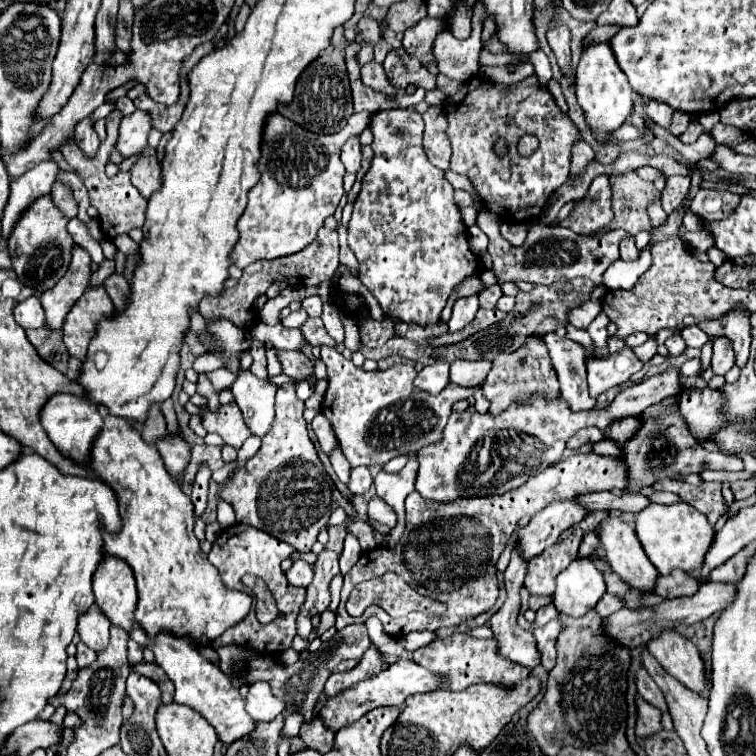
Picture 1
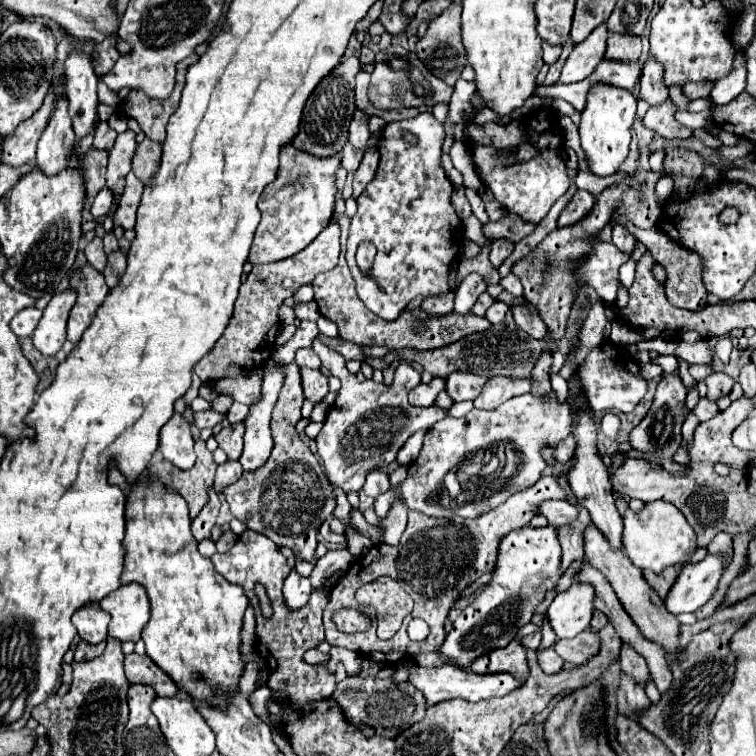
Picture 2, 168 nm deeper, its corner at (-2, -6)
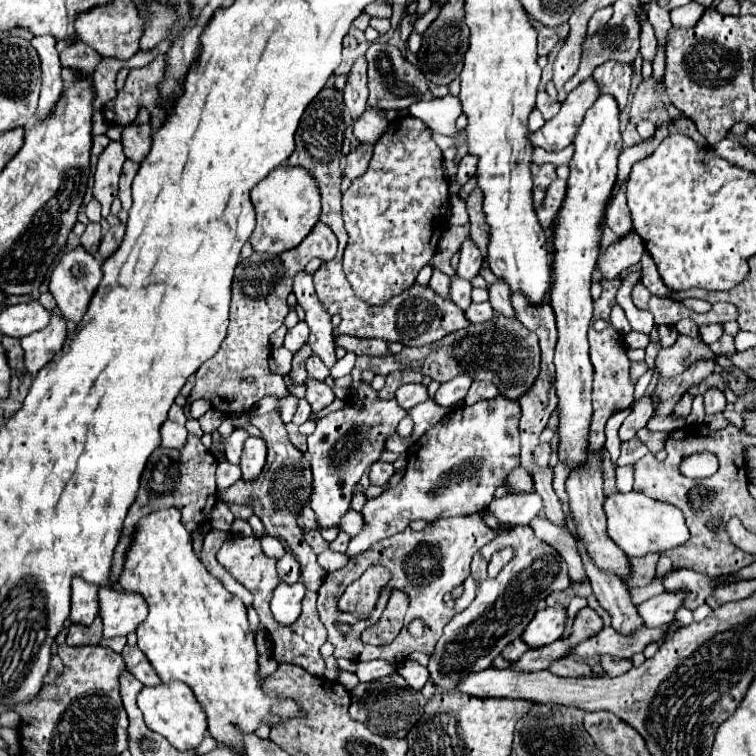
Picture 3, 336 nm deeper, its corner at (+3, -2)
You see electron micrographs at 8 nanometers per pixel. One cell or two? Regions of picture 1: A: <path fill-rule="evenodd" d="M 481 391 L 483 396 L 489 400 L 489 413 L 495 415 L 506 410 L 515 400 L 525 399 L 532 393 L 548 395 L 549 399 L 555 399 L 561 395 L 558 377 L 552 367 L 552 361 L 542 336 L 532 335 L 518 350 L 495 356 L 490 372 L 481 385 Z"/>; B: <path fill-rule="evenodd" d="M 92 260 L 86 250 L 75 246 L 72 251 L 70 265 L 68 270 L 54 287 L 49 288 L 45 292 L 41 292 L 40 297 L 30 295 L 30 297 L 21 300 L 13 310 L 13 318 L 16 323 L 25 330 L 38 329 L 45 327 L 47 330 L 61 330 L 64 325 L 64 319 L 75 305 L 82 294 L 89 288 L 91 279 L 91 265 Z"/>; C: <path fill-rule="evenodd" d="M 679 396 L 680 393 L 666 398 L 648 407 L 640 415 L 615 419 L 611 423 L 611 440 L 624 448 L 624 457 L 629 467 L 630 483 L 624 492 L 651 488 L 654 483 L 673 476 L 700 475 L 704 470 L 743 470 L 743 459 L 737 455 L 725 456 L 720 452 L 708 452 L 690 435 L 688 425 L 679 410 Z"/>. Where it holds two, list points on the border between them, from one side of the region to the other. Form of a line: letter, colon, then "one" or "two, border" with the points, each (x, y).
A: one
B: two, border (39, 298), (44, 312), (44, 326)
C: two, border (639, 415), (640, 423), (638, 428), (624, 447)

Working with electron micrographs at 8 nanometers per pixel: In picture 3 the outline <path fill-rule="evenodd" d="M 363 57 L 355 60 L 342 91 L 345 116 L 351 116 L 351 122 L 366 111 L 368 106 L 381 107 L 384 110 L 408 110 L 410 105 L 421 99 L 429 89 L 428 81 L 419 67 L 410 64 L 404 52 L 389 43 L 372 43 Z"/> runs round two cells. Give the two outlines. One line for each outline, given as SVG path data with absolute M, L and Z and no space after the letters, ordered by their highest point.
M372 43L364 57L368 62L368 106L381 107L384 110L408 110L410 105L421 99L429 89L428 81L419 67L410 64L404 52L389 43Z
M360 57L352 64L345 90L344 98L345 116L351 116L351 122L357 121L357 117L368 108L368 62L366 57Z

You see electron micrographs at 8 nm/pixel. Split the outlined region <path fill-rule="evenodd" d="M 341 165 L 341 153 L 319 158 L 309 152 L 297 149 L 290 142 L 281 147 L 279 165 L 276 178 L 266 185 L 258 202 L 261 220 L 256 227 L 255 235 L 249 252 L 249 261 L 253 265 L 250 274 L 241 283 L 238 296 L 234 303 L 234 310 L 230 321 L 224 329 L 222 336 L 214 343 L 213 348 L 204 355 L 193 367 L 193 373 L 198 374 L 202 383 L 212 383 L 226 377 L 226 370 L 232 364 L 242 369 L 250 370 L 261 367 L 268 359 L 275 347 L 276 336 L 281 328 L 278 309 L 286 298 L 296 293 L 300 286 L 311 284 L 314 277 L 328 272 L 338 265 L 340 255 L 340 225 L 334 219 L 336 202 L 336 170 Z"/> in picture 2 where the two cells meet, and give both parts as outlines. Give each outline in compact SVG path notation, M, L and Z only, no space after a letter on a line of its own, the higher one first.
M292 142L281 147L276 178L266 185L259 198L261 220L249 252L250 264L257 266L291 258L321 235L336 216L336 170L340 165L341 153L319 158L297 149Z
M333 218L321 235L304 250L297 252L295 256L278 262L253 266L250 274L241 283L232 317L230 317L224 333L218 338L217 343L214 343L213 348L193 367L193 373L200 376L202 383L206 381L215 383L217 380L224 379L226 370L232 364L250 370L261 367L271 358L276 336L282 323L279 320L278 309L286 298L290 298L296 293L300 286L312 285L314 277L331 271L338 265L341 251L340 235L340 225Z

